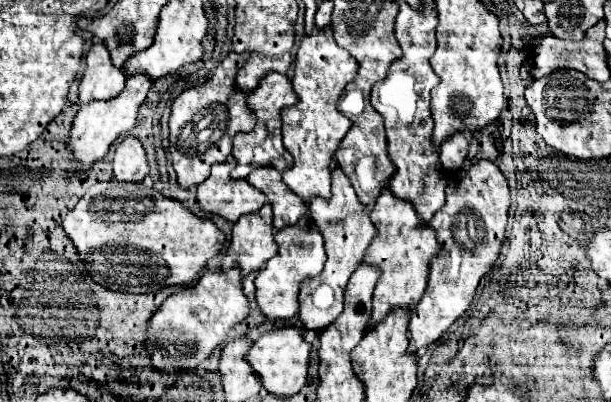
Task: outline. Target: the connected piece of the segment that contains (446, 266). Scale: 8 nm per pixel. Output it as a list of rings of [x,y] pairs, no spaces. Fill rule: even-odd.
[[[479,159],[467,169],[453,173],[445,195],[445,205],[431,219],[443,247],[431,261],[427,289],[411,313],[407,329],[411,353],[427,349],[431,345],[429,341],[437,341],[461,315],[465,315],[481,277],[491,271],[491,263],[497,261],[505,239],[511,197],[507,179],[493,161]]]

